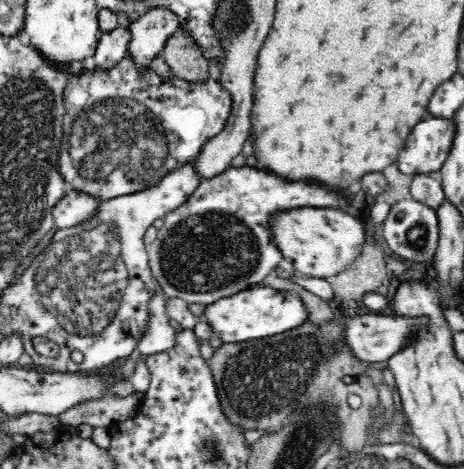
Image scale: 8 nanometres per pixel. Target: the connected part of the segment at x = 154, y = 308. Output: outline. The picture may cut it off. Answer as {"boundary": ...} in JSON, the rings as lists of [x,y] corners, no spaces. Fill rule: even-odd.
{"boundary":[[[159,287],[148,300],[149,322],[136,346],[136,353],[142,356],[166,352],[175,345],[178,331],[170,325],[170,319],[166,315],[166,297]]]}

